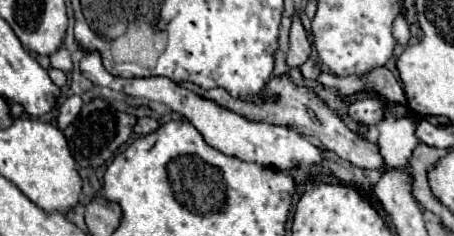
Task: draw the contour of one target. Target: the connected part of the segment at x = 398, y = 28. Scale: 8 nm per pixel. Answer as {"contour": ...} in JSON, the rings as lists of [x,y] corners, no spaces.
{"contour":[[[397,17],[395,19],[395,23],[393,23],[393,37],[397,39],[397,43],[409,43],[409,37],[411,37],[411,33],[409,33],[409,25],[407,25],[407,21],[405,21],[405,17]]]}

